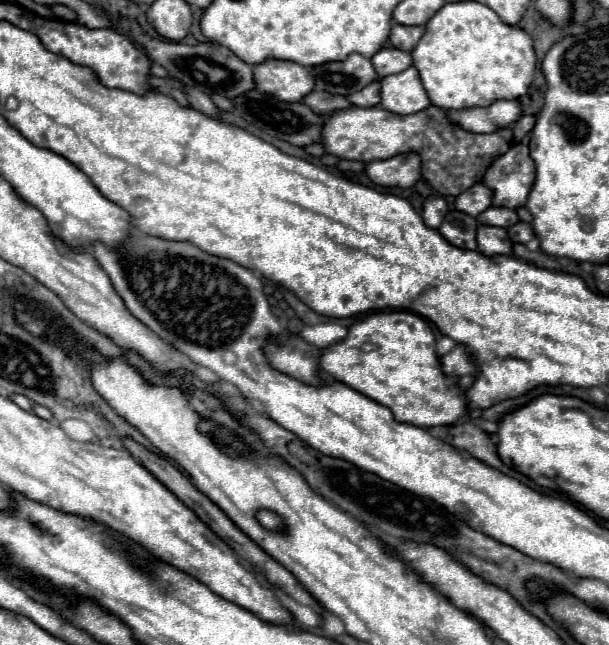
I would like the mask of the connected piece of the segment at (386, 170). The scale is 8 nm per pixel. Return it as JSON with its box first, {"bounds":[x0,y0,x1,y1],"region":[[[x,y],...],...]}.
{"bounds":[364,152,422,188],"region":[[[414,152],[396,154],[388,160],[368,162],[364,172],[378,186],[412,188],[422,176],[422,160]]]}

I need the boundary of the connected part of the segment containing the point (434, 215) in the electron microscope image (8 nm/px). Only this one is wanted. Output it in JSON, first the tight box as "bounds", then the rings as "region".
{"bounds":[422,196,448,228],"region":[[[430,196],[430,198],[426,198],[424,210],[422,210],[424,222],[426,222],[430,228],[440,228],[446,210],[448,210],[448,206],[446,206],[446,200],[444,200],[444,198],[440,198],[440,196]]]}

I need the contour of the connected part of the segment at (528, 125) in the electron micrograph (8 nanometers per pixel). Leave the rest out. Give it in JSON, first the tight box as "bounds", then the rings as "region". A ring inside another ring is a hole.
{"bounds":[514,114,536,142],"region":[[[524,114],[524,116],[514,124],[514,140],[520,142],[520,140],[534,128],[534,122],[536,122],[534,116],[526,116],[526,114]]]}

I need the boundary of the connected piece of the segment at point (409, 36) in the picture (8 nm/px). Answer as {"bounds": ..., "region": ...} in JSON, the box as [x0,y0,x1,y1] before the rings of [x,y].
{"bounds":[394,24,424,52],"region":[[[394,24],[394,48],[400,48],[404,52],[410,52],[420,36],[424,34],[424,26],[402,26],[402,24]]]}

